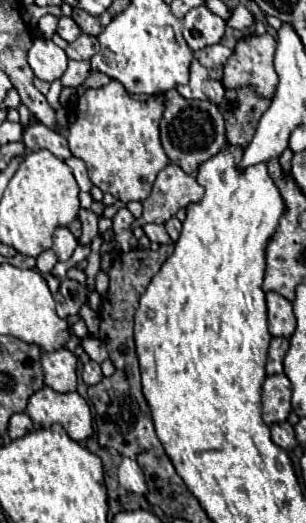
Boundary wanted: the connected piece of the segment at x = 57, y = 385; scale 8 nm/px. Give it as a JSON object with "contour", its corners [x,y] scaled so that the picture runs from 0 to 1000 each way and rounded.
{"contour":[[[193,665],[180,673],[141,673],[134,696],[160,742],[193,753],[252,746],[252,685],[232,669]]]}

